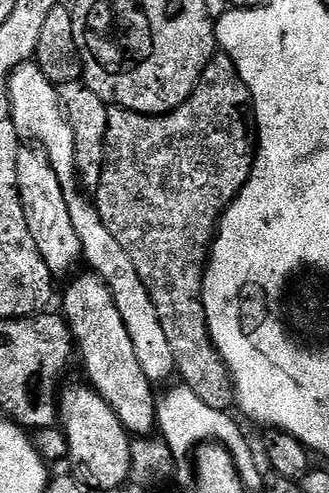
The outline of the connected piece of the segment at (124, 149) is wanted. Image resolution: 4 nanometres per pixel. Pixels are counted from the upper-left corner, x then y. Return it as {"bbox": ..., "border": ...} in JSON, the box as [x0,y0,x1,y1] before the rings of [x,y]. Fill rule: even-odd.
{"bbox":[95,53,257,411],"border":[[[218,53],[209,62],[207,69],[203,69],[203,77],[197,82],[197,87],[191,93],[191,97],[187,101],[183,101],[183,105],[179,109],[166,115],[140,115],[134,111],[110,110],[107,141],[105,142],[105,164],[101,180],[95,189],[97,212],[103,217],[103,225],[107,225],[107,229],[111,229],[111,237],[115,237],[115,241],[119,241],[119,245],[123,245],[123,253],[127,253],[127,257],[131,257],[131,265],[135,265],[135,273],[139,273],[143,285],[147,285],[147,293],[151,293],[151,301],[155,301],[155,313],[159,313],[159,325],[163,325],[163,333],[171,345],[171,353],[175,357],[177,371],[185,378],[182,379],[184,386],[190,387],[205,404],[211,405],[211,409],[220,411],[229,411],[234,406],[235,388],[227,365],[217,348],[213,346],[213,339],[209,336],[205,306],[201,300],[205,265],[209,262],[209,248],[213,246],[213,238],[217,235],[221,216],[233,204],[234,197],[247,185],[253,172],[253,160],[256,158],[257,117],[253,114],[253,98],[243,77],[239,77],[237,66],[233,64],[231,57]]]}

